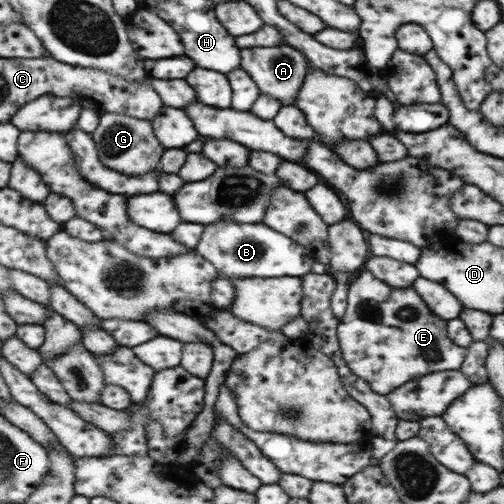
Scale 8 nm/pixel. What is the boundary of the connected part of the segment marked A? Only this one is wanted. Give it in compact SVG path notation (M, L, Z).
M286 44L273 47L250 47L241 50L240 54L242 56L241 67L250 74L261 94L269 94L284 106L295 103L310 69L309 61L298 48Z

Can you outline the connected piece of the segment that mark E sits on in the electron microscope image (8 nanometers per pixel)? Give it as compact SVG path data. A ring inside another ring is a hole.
M365 270L350 279L347 307L337 326L339 345L351 371L370 383L375 393L387 395L395 388L427 374L458 370L464 362L467 348L454 344L447 335L447 320L436 316L422 297L412 288L393 288Z

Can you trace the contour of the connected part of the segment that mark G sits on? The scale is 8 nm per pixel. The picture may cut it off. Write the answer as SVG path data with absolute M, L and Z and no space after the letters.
M104 112L99 115L98 126L91 136L102 165L115 172L137 176L159 169L164 150L154 135L151 121L115 112Z

